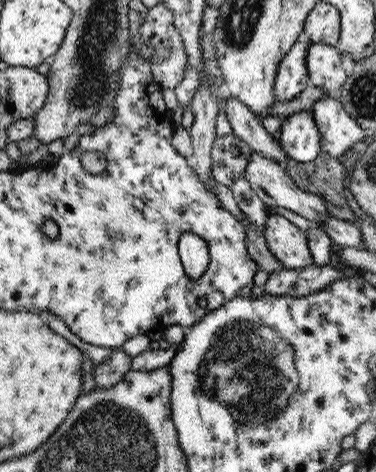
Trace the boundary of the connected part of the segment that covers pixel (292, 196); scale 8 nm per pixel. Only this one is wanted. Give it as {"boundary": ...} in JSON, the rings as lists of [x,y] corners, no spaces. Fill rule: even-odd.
{"boundary":[[[253,152],[250,162],[246,165],[245,179],[258,197],[267,204],[268,208],[282,206],[286,210],[292,210],[292,212],[300,214],[306,220],[318,224],[320,229],[329,218],[329,212],[326,210],[322,197],[308,193],[301,188],[291,175],[287,173],[285,166],[278,163],[274,158],[266,158],[266,156],[260,156],[260,154]]]}

